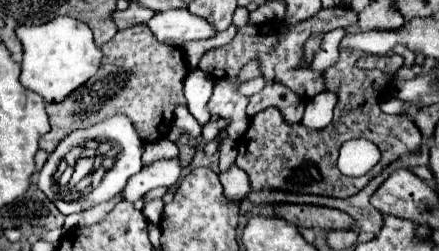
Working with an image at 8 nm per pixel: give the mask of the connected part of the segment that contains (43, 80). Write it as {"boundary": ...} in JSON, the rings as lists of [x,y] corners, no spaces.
{"boundary":[[[58,16],[42,26],[20,26],[16,34],[24,46],[20,84],[40,94],[48,104],[66,100],[100,68],[102,52],[92,40],[92,30],[72,16]]]}

